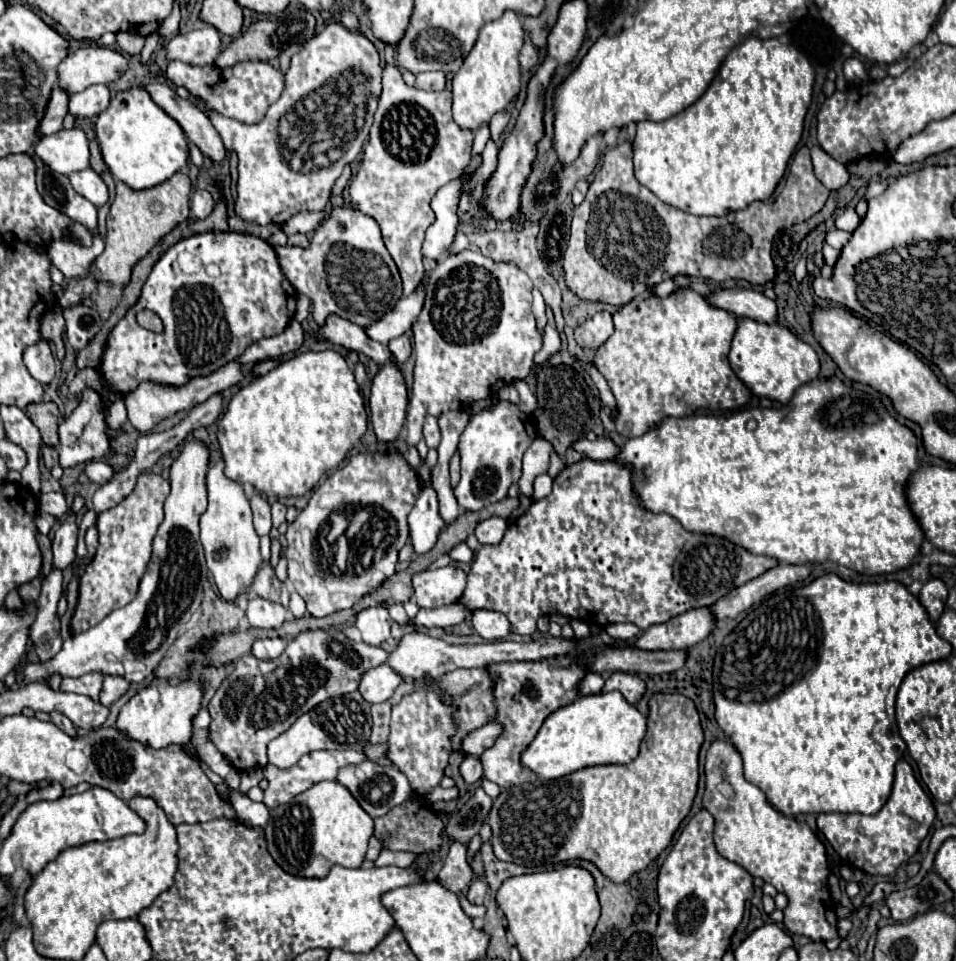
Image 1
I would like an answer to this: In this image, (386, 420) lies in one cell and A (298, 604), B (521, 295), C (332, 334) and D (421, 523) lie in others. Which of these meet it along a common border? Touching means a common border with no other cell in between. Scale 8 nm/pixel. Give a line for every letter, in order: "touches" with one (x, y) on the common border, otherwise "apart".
A: apart
B: touches (405, 414)
C: touches (389, 363)
D: apart

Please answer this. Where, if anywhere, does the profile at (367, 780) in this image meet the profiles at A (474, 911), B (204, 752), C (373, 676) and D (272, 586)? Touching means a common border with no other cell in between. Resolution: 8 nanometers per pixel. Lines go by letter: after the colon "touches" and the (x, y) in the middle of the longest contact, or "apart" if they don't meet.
A: apart
B: apart
C: apart
D: apart

